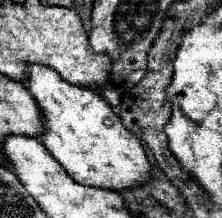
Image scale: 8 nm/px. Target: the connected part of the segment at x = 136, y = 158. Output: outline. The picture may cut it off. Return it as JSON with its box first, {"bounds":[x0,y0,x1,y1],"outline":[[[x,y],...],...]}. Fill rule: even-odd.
{"bounds":[25,65,153,191],"outline":[[[43,65],[29,67],[29,81],[25,85],[45,115],[47,131],[39,135],[41,143],[77,183],[97,189],[125,191],[141,187],[153,177],[153,167],[139,137],[123,127],[121,119],[101,95],[67,83],[57,71]],[[107,119],[111,119],[111,123],[107,123]]]}

